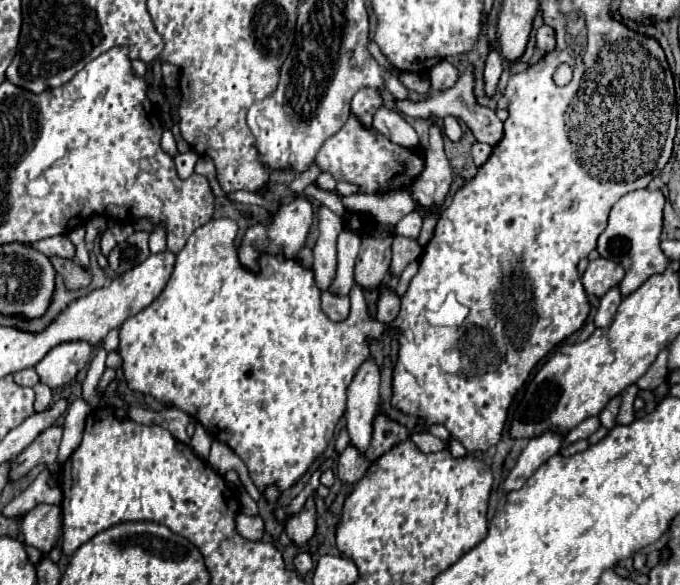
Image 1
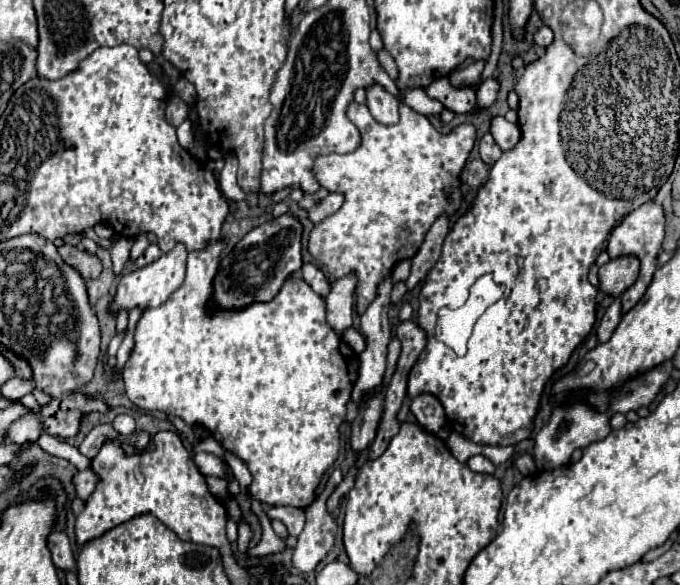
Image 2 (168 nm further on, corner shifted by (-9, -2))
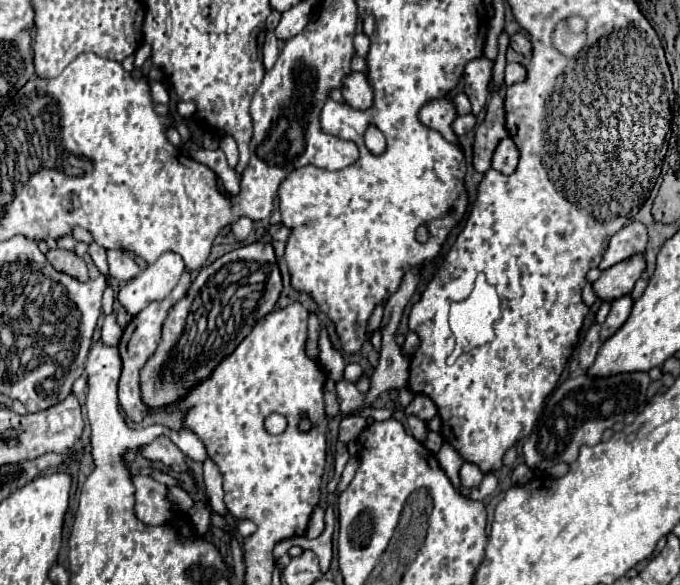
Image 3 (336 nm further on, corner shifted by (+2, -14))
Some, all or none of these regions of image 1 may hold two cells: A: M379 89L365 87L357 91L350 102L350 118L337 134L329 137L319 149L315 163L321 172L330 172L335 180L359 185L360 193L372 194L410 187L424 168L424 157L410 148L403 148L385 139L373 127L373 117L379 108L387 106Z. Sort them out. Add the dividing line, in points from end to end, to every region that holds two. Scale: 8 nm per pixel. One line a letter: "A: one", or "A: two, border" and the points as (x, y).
A: two, border (350, 115), (353, 115), (364, 126), (371, 128)

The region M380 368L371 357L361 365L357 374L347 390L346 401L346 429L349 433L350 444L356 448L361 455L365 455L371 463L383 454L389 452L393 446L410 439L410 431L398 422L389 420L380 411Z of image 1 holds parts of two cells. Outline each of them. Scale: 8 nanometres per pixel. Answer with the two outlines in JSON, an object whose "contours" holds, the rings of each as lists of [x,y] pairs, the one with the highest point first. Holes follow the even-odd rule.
{"contours":[[[[371,357],[361,365],[347,390],[346,429],[350,444],[364,455],[373,435],[373,422],[380,413],[380,368]]],[[[380,412],[373,422],[371,444],[369,444],[364,455],[367,461],[372,463],[389,452],[393,446],[397,446],[407,439],[410,439],[410,431],[398,422],[389,420]]]]}

